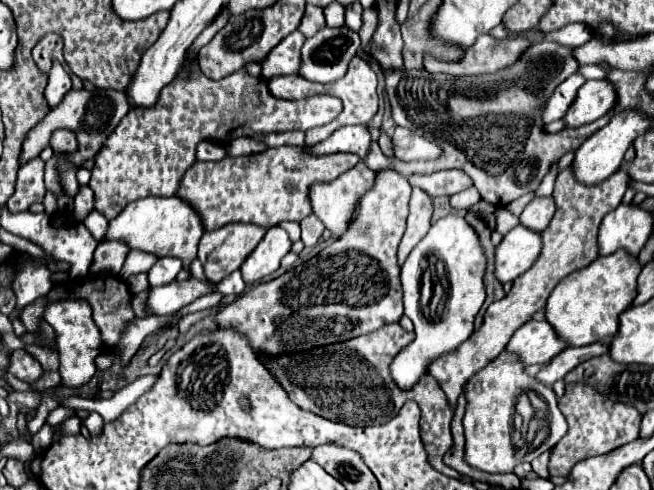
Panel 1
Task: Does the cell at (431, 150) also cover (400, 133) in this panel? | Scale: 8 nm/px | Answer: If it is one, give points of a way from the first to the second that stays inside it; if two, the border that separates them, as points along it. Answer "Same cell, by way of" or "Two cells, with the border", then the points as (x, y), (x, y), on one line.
Same cell, by way of (415, 139)

